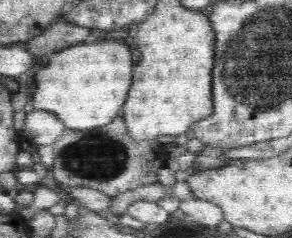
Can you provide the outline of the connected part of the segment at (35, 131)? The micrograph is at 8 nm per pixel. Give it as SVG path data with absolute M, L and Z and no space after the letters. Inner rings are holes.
M26 109L24 131L35 146L52 146L67 129L55 113L34 109Z

